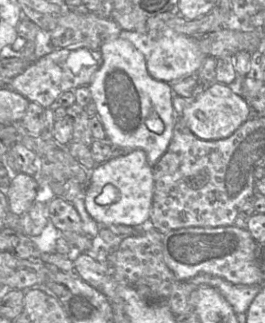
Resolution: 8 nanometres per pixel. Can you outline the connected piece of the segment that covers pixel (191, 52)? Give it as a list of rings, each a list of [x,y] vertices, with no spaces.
[[[164,31],[146,61],[147,71],[156,80],[171,83],[197,73],[205,56],[193,38]]]

